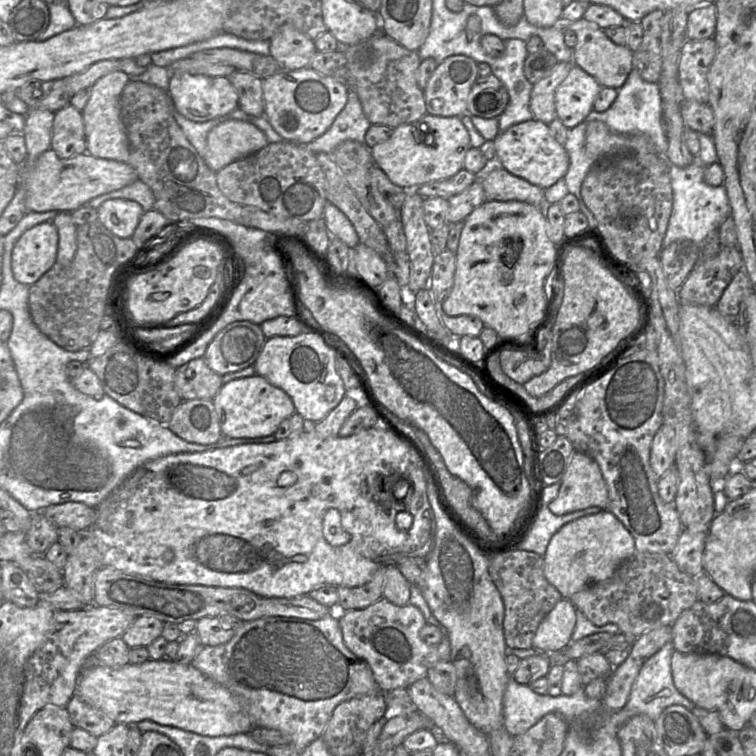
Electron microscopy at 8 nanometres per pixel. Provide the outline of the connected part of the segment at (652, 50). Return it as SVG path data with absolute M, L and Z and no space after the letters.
M643 34L639 47L633 52L632 67L644 81L658 83L661 74L659 38Z

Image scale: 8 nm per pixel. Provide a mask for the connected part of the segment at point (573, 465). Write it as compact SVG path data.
M575 451L560 481L557 497L549 504L555 515L583 510L592 506L606 509L608 490L597 462Z

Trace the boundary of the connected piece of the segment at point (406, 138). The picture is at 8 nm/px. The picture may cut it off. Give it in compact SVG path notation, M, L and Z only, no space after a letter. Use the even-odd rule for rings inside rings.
M426 113L419 120L400 125L386 141L371 147L375 164L390 181L407 190L452 177L464 168L467 151L471 148L470 136L461 117L443 117Z

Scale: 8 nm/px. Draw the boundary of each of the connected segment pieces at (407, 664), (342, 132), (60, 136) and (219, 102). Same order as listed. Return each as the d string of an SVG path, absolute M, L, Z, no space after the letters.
M382 597L362 609L339 611L338 621L346 647L369 665L383 693L408 688L427 677L428 670L440 660L437 645L427 644L421 638L420 630L426 621L412 604L398 606Z
M348 87L348 100L343 108L343 110L337 115L332 125L329 129L322 134L321 136L317 137L313 141L307 144L299 144L300 146L304 146L310 152L316 153L327 153L331 154L333 150L343 141L345 140L354 140L359 143L365 143L365 135L368 128L371 126L370 121L364 114L360 99L354 89Z
M70 104L55 112L51 148L60 158L71 158L86 153L83 116L81 111Z
M171 72L169 95L175 109L194 122L206 122L224 116L239 107L239 96L227 77L191 75L185 72Z

